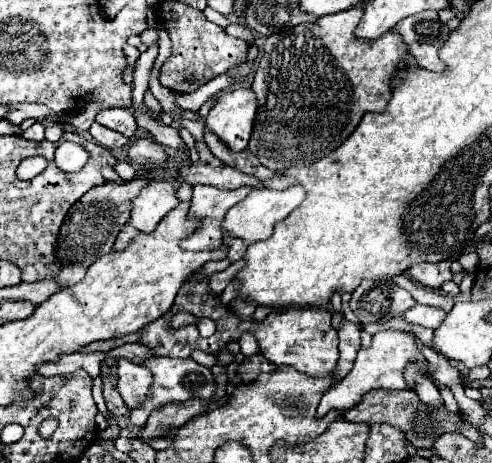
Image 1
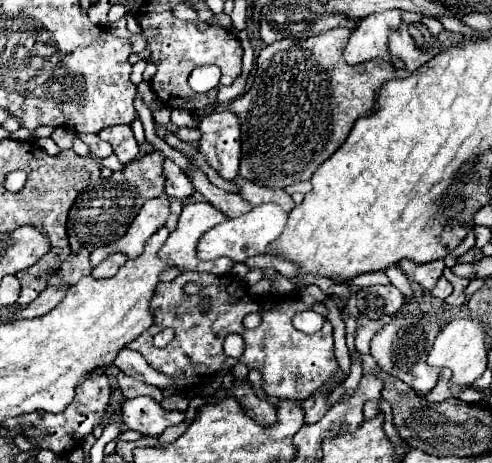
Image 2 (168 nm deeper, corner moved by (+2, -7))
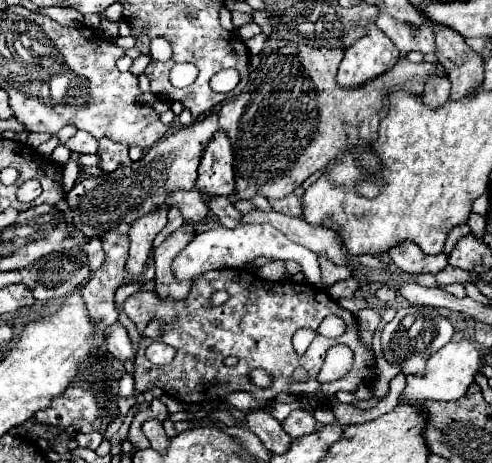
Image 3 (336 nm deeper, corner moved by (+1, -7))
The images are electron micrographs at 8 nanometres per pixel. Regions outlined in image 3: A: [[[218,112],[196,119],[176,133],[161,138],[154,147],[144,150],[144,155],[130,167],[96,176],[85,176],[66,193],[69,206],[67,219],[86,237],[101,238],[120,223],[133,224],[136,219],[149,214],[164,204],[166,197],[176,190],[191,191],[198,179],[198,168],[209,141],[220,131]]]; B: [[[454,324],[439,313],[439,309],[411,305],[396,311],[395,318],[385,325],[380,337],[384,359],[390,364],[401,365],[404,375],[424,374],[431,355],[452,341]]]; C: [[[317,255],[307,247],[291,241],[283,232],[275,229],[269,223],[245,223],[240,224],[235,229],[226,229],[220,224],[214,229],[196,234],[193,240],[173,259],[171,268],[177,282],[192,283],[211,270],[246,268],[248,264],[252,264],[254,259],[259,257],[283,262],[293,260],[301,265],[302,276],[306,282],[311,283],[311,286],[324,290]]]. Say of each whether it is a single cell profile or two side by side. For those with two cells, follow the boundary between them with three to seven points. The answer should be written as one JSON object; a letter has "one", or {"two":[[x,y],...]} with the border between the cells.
{"A":"one","B":"one","C":"one"}

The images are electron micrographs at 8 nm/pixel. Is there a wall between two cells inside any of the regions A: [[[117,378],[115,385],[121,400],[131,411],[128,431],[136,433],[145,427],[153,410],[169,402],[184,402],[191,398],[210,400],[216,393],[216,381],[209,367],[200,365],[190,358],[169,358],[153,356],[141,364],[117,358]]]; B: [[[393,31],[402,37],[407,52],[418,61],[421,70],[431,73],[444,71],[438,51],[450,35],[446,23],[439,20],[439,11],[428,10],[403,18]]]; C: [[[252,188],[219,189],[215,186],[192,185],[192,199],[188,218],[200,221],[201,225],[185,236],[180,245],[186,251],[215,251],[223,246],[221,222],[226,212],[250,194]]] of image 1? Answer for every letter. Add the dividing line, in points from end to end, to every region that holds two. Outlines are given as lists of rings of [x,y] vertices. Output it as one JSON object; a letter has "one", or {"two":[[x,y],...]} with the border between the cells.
{"A":{"two":[[140,364],[149,370],[152,382],[146,398],[131,411]]},"B":"one","C":"one"}

